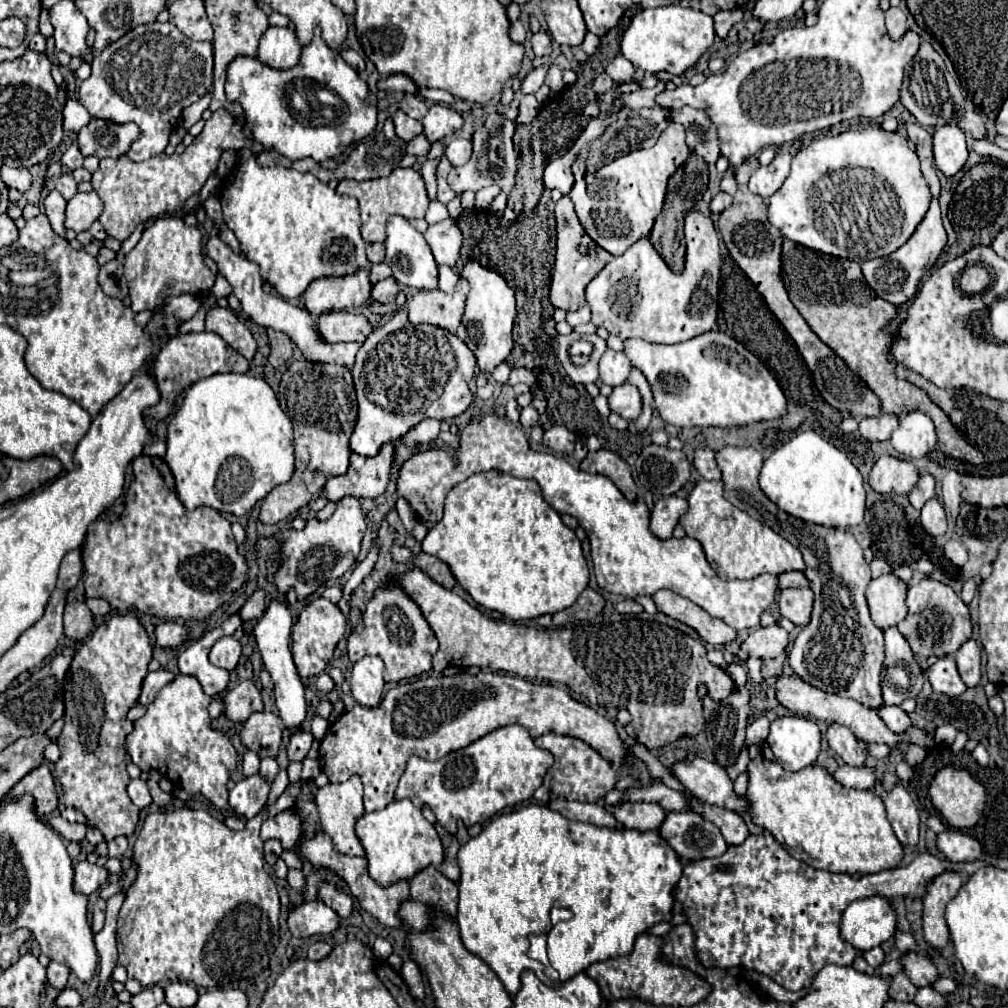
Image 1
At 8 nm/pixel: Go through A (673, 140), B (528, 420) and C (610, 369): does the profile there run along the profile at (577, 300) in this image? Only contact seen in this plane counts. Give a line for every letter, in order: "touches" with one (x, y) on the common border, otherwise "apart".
A: touches (584, 229)
B: apart
C: apart

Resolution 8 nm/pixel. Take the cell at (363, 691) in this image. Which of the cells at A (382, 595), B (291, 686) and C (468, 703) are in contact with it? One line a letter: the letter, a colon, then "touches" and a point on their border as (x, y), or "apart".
A: touches (384, 669)
B: apart
C: touches (373, 706)

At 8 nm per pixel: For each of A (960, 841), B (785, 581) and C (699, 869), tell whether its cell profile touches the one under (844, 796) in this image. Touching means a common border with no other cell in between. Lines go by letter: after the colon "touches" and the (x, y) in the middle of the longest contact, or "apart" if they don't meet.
A: apart
B: apart
C: touches (802, 860)

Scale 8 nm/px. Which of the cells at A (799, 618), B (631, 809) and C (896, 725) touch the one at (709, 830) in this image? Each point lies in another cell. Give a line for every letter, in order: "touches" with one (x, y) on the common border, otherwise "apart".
A: apart
B: touches (662, 821)
C: apart

